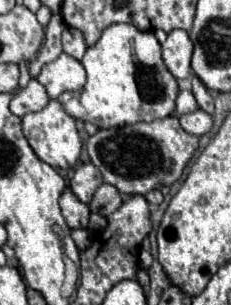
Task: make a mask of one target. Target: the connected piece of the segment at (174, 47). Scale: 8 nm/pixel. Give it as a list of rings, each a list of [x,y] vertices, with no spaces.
[[[172,30],[168,40],[162,44],[162,56],[168,70],[180,80],[192,74],[190,58],[192,58],[192,40],[188,38],[186,30]]]

